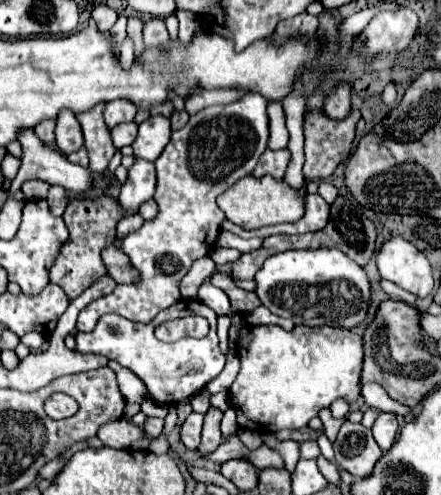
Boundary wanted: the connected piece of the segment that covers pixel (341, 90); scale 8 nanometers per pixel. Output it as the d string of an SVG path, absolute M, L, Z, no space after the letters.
M338 82L324 100L324 112L332 118L344 118L350 108L350 86L348 82Z

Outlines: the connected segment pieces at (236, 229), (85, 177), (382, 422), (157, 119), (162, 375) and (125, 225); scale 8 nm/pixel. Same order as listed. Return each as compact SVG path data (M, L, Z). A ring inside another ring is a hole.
M308 194L306 200L306 214L294 222L294 224L282 224L282 226L270 226L270 228L256 228L256 230L242 230L240 226L226 220L222 224L222 230L234 232L240 238L254 238L254 236L272 236L272 234L306 234L306 232L318 232L322 226L326 226L330 216L330 204L320 194Z
M22 128L18 132L18 142L22 146L22 158L20 158L22 160L22 166L20 166L18 174L16 174L16 178L12 180L10 192L20 190L22 182L26 182L26 180L44 180L48 184L64 186L66 190L72 190L76 194L82 194L82 192L88 192L90 190L90 170L88 168L82 168L82 166L70 164L70 160L64 154L60 154L60 152L52 150L50 146L42 144L40 138L34 134L32 128Z
M382 412L372 426L374 438L382 450L388 450L398 434L398 418L394 412Z
M150 116L138 126L138 138L132 144L134 156L154 162L170 142L170 132L170 120L166 116Z
M180 300L178 304L158 312L154 322L150 322L150 324L138 324L138 322L126 320L118 314L104 314L92 332L76 334L76 350L104 354L104 356L120 362L122 366L130 368L146 384L152 400L160 402L160 404L170 404L170 402L178 402L182 398L192 398L196 392L200 392L210 380L214 380L222 372L224 362L226 362L226 356L222 354L222 350L218 346L216 312L198 300ZM188 314L204 316L208 320L208 324L210 324L208 336L204 336L200 340L180 338L172 344L166 344L154 336L156 324L162 324L166 320L174 320L180 316L188 316ZM112 326L116 326L116 332L112 332Z
M134 214L134 216L130 216L130 218L122 218L122 220L118 222L116 248L120 248L120 246L118 246L118 238L122 238L122 234L128 234L128 232L134 232L134 230L138 230L138 226L142 226L142 222L144 222L144 218L142 218L140 214Z

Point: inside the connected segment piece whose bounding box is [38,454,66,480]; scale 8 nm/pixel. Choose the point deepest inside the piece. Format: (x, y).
(52, 468)

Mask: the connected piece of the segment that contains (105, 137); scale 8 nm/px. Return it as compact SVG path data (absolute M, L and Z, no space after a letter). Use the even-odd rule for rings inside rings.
M98 104L86 112L76 114L82 132L84 132L84 146L88 148L88 158L90 158L90 170L94 172L104 172L110 158L114 156L116 148L112 146L110 130L102 118L104 104Z

